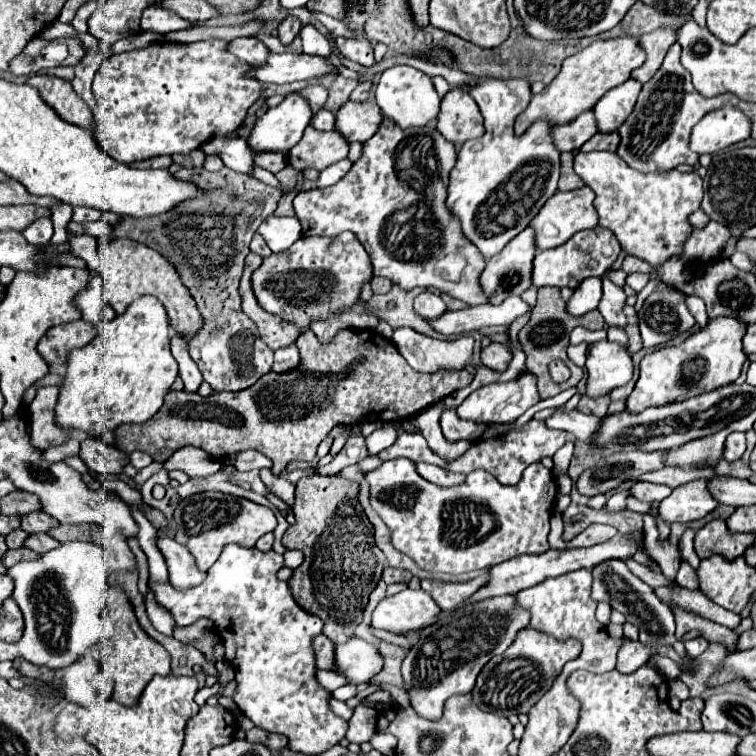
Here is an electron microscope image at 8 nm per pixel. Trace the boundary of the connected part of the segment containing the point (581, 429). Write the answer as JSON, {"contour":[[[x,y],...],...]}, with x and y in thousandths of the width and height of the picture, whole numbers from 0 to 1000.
{"contour":[[[735,544],[720,560],[725,567],[741,567],[741,570],[749,570],[757,581],[780,586],[794,562],[794,552],[775,549],[767,544]]]}

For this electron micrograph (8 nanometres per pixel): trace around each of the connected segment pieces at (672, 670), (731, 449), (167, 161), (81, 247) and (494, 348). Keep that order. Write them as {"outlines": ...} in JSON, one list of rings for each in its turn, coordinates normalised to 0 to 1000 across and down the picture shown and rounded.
{"outlines":[[[[870,866],[870,869],[862,869],[862,874],[865,874],[868,885],[870,885],[873,890],[878,890],[884,898],[894,898],[894,896],[899,893],[899,882],[897,882],[889,872]]],[[[966,573],[960,581],[960,594],[958,594],[958,607],[960,610],[976,610],[987,597],[987,578],[984,573]]],[[[204,208],[204,210],[196,210],[196,213],[177,216],[175,221],[183,221],[183,224],[222,224],[225,218],[228,218],[228,208]]],[[[91,311],[95,335],[110,343],[119,356],[128,358],[131,341],[128,337],[128,316],[118,311]]],[[[648,454],[638,462],[638,483],[651,491],[667,491],[677,475],[677,467],[667,454]]]]}

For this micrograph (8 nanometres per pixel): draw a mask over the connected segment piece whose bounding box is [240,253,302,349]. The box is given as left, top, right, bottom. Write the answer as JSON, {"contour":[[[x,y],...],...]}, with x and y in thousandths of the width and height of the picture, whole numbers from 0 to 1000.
{"contour":[[[328,335],[325,340],[325,353],[323,353],[323,364],[317,372],[317,390],[320,390],[320,409],[331,417],[331,422],[341,430],[344,435],[344,446],[347,451],[360,459],[360,462],[373,462],[381,459],[386,454],[392,454],[392,448],[399,443],[399,438],[392,430],[384,430],[381,425],[376,425],[368,417],[360,417],[354,411],[349,411],[336,388],[333,388],[333,374],[331,366],[333,361],[344,353],[347,340],[339,335]]]}

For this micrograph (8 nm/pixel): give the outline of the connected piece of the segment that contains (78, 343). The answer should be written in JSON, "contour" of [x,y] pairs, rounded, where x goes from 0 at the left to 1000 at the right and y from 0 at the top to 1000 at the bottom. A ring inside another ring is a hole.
{"contour":[[[103,422],[87,430],[77,430],[63,435],[63,440],[53,448],[50,464],[56,467],[63,483],[85,483],[90,464],[98,459],[111,459],[127,443],[127,430],[114,430],[114,425]]]}

